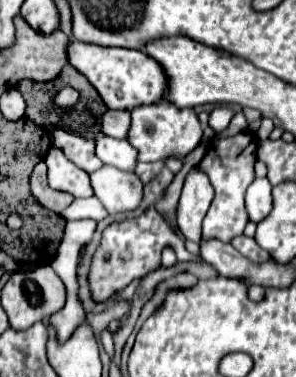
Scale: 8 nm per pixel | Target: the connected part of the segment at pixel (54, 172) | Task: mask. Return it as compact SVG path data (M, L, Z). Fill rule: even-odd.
M49 151L45 157L49 167L49 185L59 191L67 191L75 197L89 197L91 193L91 179L89 175L73 165L61 151Z

